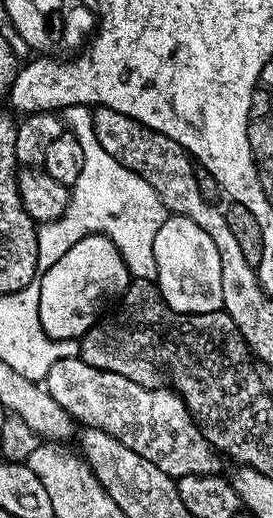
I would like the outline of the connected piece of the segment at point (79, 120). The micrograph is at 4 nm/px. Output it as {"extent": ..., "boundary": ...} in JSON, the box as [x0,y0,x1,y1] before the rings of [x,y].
{"extent":[37,106,167,280],"boundary":[[[88,106],[64,108],[63,119],[79,145],[83,145],[83,173],[79,173],[73,183],[69,203],[61,216],[38,226],[37,255],[45,255],[45,247],[53,251],[53,239],[61,243],[65,235],[73,235],[73,239],[81,239],[85,235],[105,235],[119,249],[130,276],[142,274],[141,254],[145,254],[144,278],[156,280],[157,266],[153,250],[155,233],[159,233],[159,225],[163,225],[167,217],[163,201],[159,201],[155,189],[151,189],[143,177],[115,161],[115,157],[101,148],[93,136],[93,116]]]}

